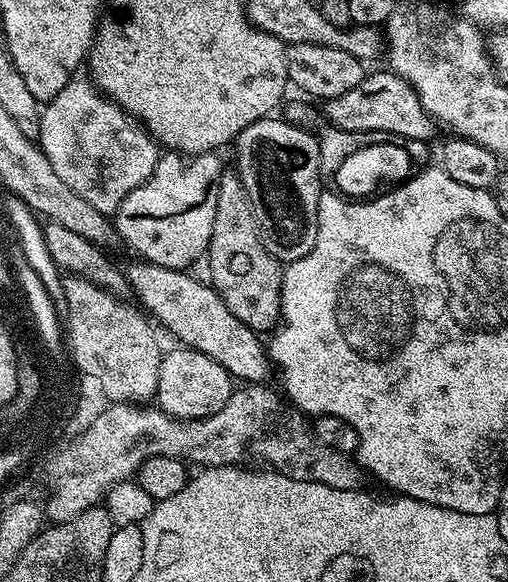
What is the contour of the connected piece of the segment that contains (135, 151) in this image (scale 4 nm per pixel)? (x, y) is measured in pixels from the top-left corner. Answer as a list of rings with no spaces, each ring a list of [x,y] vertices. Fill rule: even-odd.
[[[71,79],[52,100],[42,105],[37,143],[45,158],[49,158],[49,166],[53,166],[57,178],[61,178],[61,182],[65,182],[69,190],[81,194],[81,198],[85,198],[89,206],[101,210],[101,214],[114,217],[121,202],[125,202],[125,198],[129,198],[129,194],[133,194],[137,186],[151,179],[161,148],[134,116],[130,116],[124,108],[103,95],[90,79],[79,79]]]

